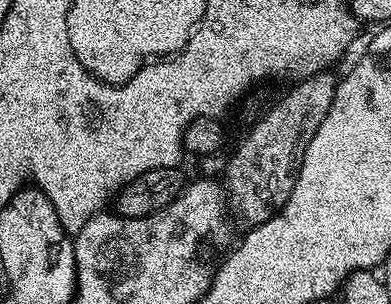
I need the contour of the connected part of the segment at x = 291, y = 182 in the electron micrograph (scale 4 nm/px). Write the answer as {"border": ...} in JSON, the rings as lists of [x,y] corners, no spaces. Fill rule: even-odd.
{"border":[[[330,72],[307,73],[295,82],[298,83],[247,132],[246,139],[235,148],[234,155],[226,162],[224,194],[228,199],[229,209],[233,213],[235,210],[244,221],[250,222],[246,224],[266,222],[270,215],[276,214],[284,208],[288,196],[292,196],[292,188],[296,188],[304,152],[308,148],[312,136],[316,136],[316,128],[320,128],[320,120],[324,120],[324,116],[332,104],[332,96],[336,96],[338,78],[330,75]]]}

